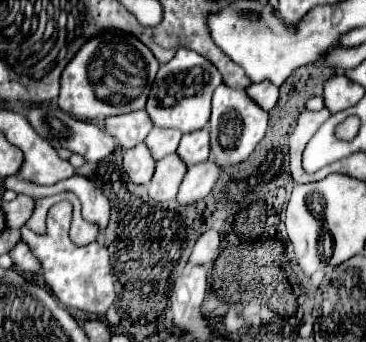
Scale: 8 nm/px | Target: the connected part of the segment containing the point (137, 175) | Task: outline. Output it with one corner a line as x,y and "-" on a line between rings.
139,143
133,149
127,149
123,155
123,171
129,177
129,181
141,185
147,183
153,177
155,161
151,153
147,153
147,145

